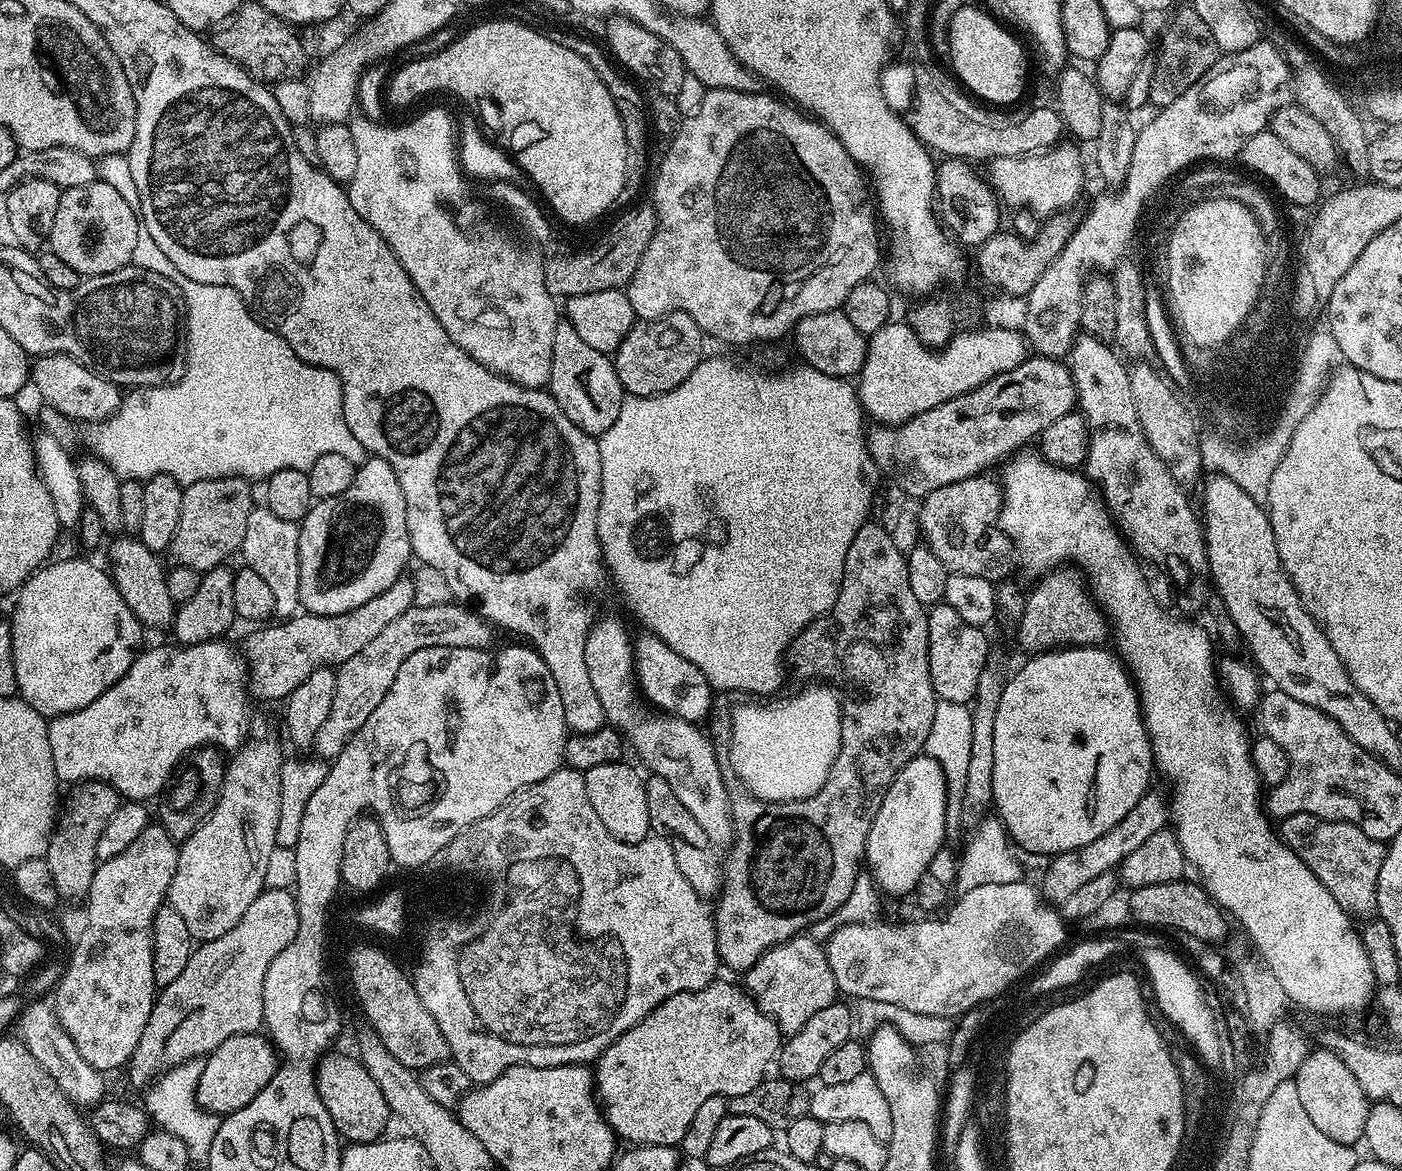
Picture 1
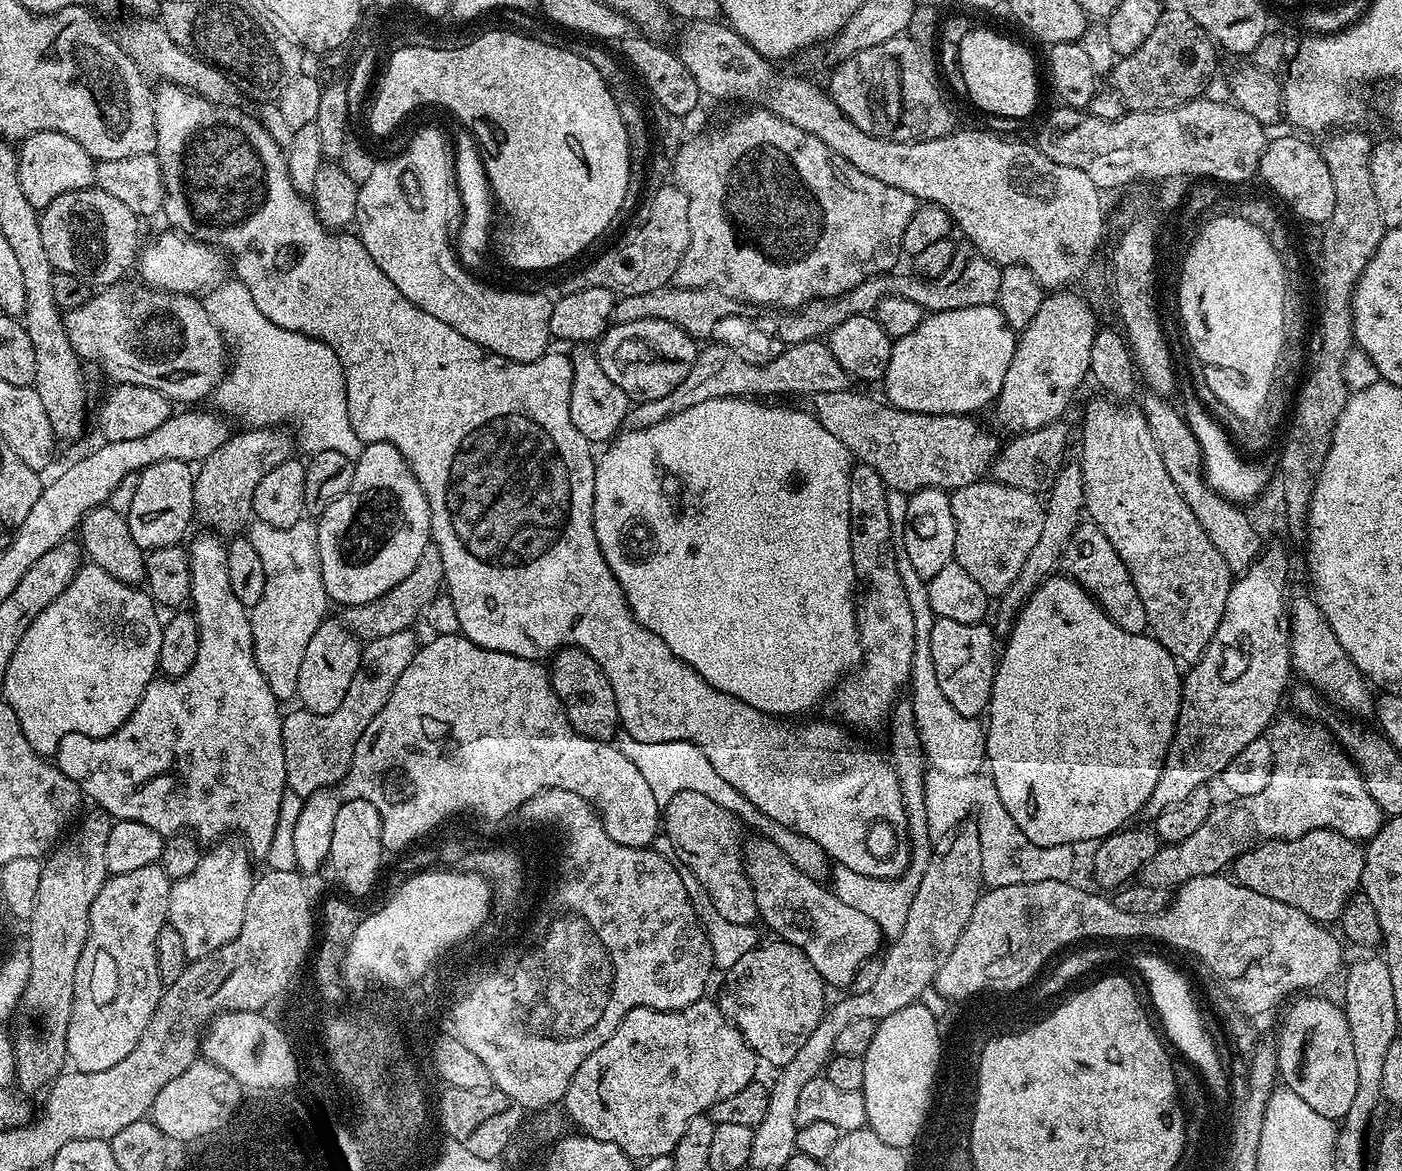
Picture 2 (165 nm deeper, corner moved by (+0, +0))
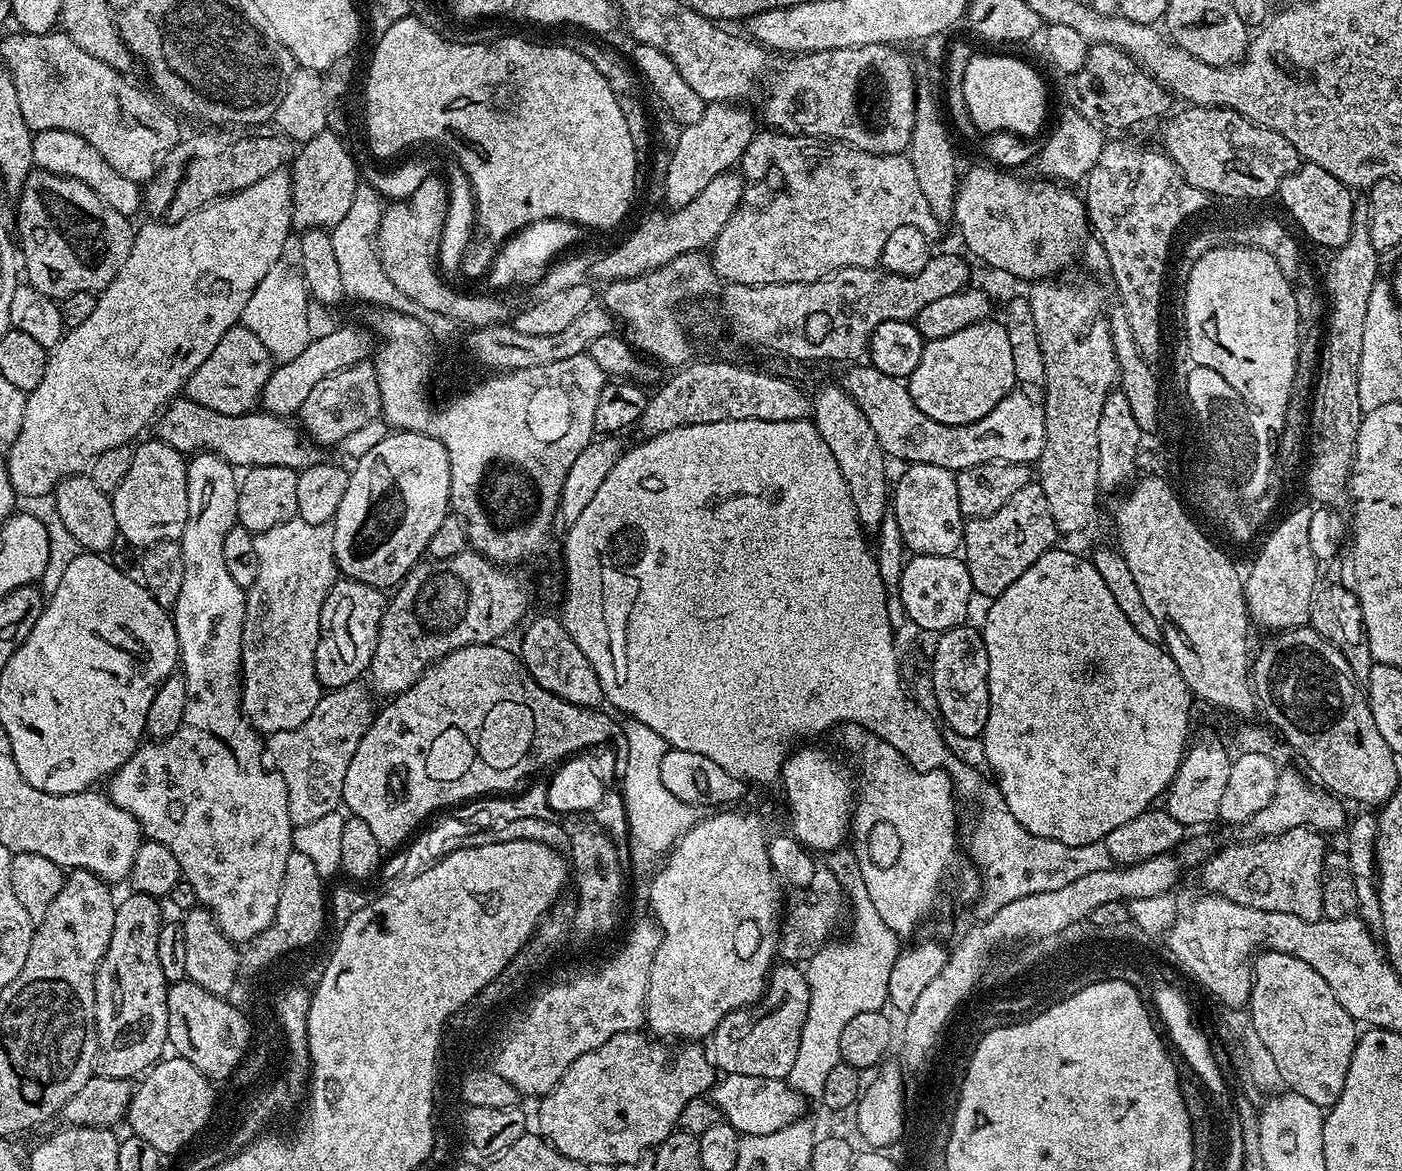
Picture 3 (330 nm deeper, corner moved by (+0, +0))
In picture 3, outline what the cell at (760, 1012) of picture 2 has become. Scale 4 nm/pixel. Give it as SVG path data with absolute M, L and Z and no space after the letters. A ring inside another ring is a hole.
M792 962L777 963L768 973L764 995L756 1003L734 1010L718 1022L710 1037L710 1059L721 1073L787 1080L790 1070L794 1070L794 1057L810 1010L808 977L796 968L799 967Z

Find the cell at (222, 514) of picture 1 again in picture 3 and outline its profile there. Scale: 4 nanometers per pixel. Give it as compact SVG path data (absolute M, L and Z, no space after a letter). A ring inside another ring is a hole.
M365 362L350 366L346 370L338 370L338 374L330 374L330 378L322 378L322 382L314 386L310 398L302 402L298 413L298 424L314 444L339 446L342 438L362 430L362 426L377 423L381 416L376 365Z

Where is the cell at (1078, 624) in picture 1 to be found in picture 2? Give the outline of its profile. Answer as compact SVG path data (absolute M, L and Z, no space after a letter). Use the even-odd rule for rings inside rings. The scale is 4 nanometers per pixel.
M1082 522L1070 534L1066 546L1060 554L1059 567L1063 575L1081 584L1093 600L1097 600L1104 612L1122 630L1130 634L1148 632L1146 606L1142 606L1142 598L1138 598L1138 590L1134 586L1134 578L1130 578L1130 570L1126 570L1126 562L1118 558L1118 550L1110 546L1110 538L1102 534L1097 524Z

